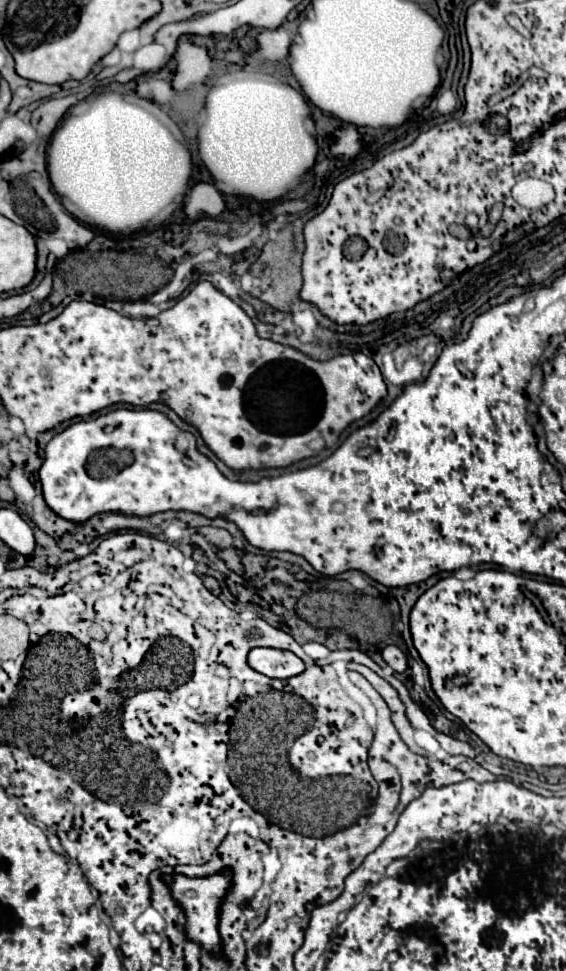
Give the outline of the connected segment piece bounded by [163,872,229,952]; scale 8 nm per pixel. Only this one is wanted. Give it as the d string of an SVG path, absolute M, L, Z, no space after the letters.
M221 872L221 876L207 878L187 878L179 874L163 878L171 886L173 898L185 914L185 932L189 940L197 940L207 952L217 952L217 944L221 944L221 938L217 936L217 904L221 904L221 896L225 896L225 888L229 888L229 872Z

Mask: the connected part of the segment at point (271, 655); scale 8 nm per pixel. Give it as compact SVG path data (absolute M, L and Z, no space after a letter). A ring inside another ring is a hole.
M253 648L249 652L249 664L253 670L269 678L293 678L307 668L293 652L277 648Z

